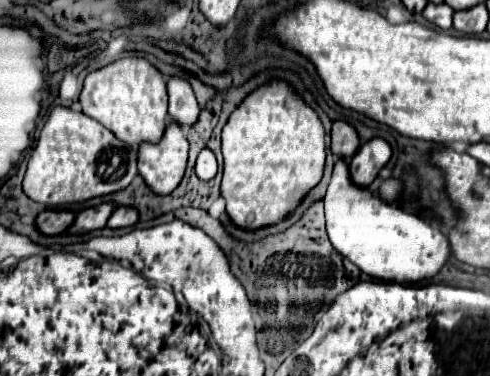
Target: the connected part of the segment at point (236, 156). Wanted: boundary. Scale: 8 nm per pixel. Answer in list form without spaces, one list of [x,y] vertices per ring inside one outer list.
[[[271,82],[253,94],[231,114],[223,128],[223,180],[221,196],[227,202],[229,220],[241,230],[257,230],[283,222],[301,200],[319,184],[325,164],[325,130],[315,110],[309,108],[285,82]]]

